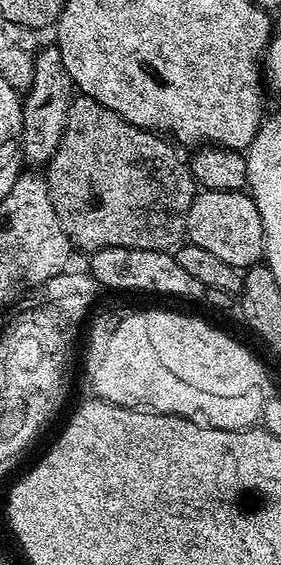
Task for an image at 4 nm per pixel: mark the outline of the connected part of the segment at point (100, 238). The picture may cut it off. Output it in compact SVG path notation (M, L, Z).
M84 95L74 96L71 107L67 111L67 123L63 127L63 139L59 139L59 147L47 166L51 203L55 207L55 215L59 215L59 227L63 227L69 244L74 250L89 249L88 251L96 251L107 247L127 247L128 249L169 251L185 237L185 216L191 207L193 198L199 192L199 186L194 178L192 168L187 164L186 158L184 161L172 147L174 148L164 136L147 129L140 129L138 125L127 123L127 119L123 119L119 115L115 115L115 111L103 107L103 103Z

